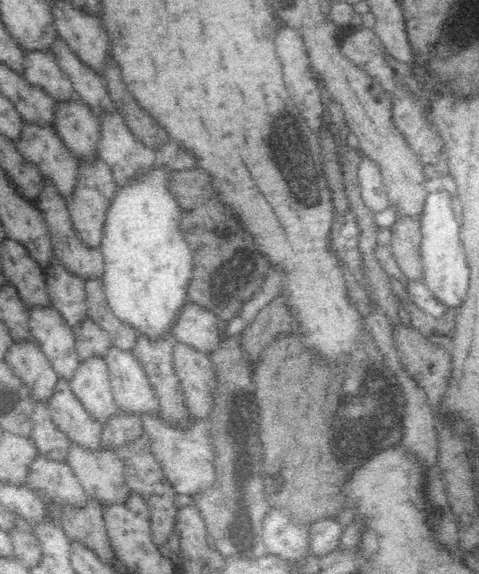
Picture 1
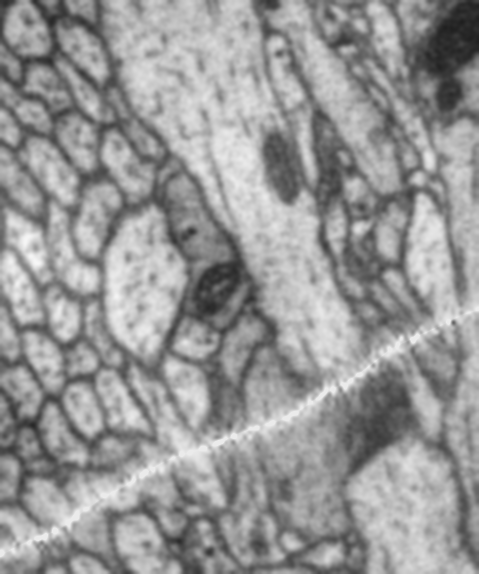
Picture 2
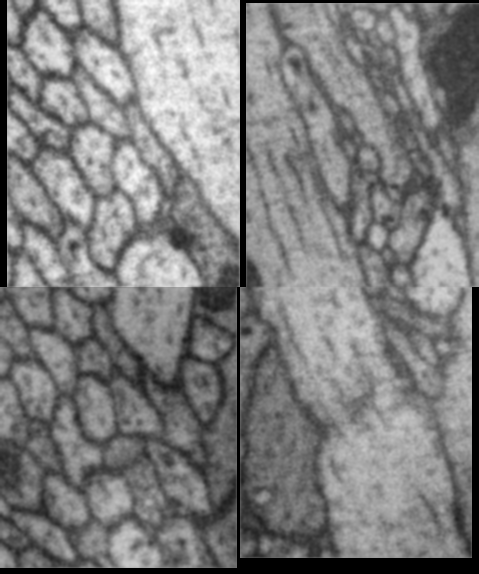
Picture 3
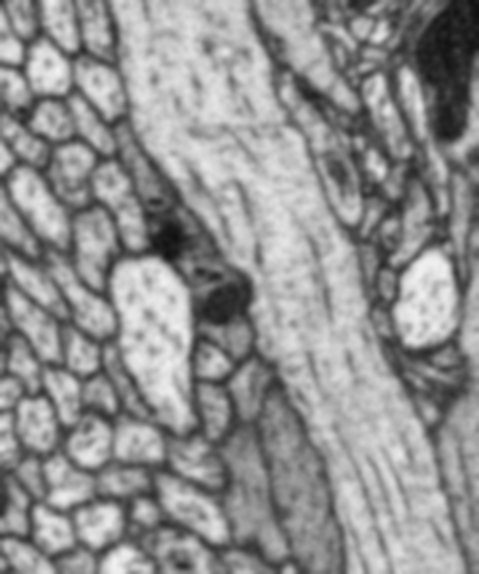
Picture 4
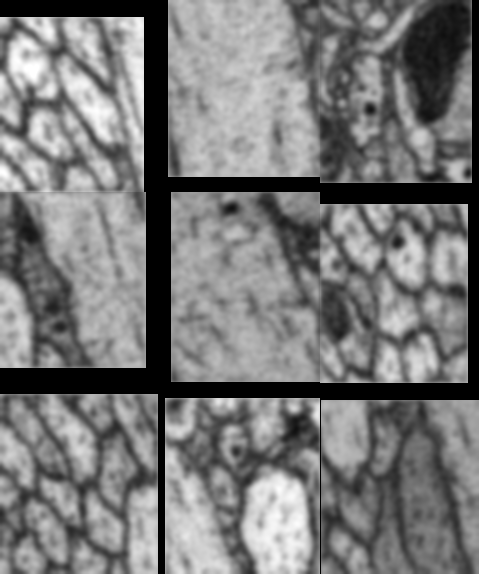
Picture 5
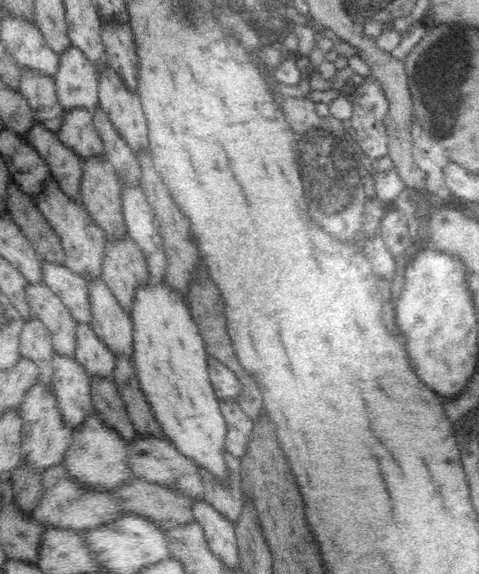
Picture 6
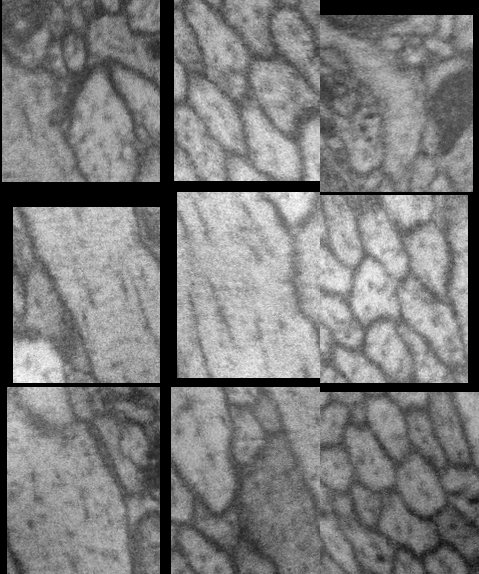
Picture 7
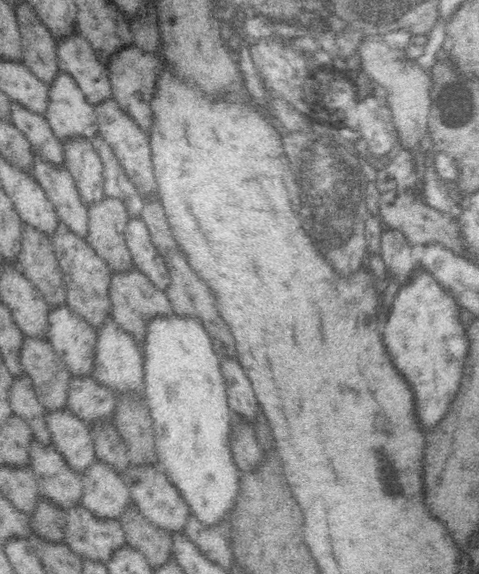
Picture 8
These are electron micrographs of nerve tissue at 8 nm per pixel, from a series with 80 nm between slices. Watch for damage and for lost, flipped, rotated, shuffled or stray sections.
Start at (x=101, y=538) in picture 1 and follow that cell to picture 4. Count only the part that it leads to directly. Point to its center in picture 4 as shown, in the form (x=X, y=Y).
(x=79, y=567)

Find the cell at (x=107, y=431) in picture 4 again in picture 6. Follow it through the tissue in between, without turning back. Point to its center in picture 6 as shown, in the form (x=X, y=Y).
(x=98, y=452)

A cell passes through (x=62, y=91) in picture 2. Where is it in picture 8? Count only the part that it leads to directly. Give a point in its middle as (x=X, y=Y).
(x=82, y=160)

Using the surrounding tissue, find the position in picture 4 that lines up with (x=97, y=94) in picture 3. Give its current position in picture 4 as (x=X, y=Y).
(x=84, y=101)

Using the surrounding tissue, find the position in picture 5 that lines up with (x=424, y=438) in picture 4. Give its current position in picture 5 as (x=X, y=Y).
(x=294, y=31)

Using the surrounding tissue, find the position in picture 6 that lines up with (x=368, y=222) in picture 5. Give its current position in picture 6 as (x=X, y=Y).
(x=62, y=399)

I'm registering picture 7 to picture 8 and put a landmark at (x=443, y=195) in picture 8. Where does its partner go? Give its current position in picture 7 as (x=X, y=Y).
(x=112, y=0)

